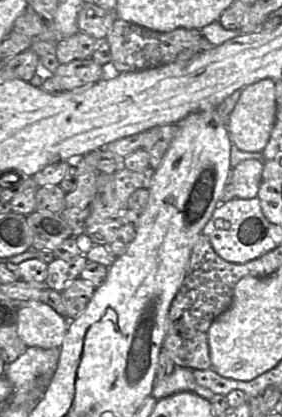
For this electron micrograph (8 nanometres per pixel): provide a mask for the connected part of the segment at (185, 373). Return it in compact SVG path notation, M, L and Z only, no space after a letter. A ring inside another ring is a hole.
M179 366L169 376L156 378L152 395L159 400L178 392L193 392L207 400L215 395L211 390L197 384L191 369Z

